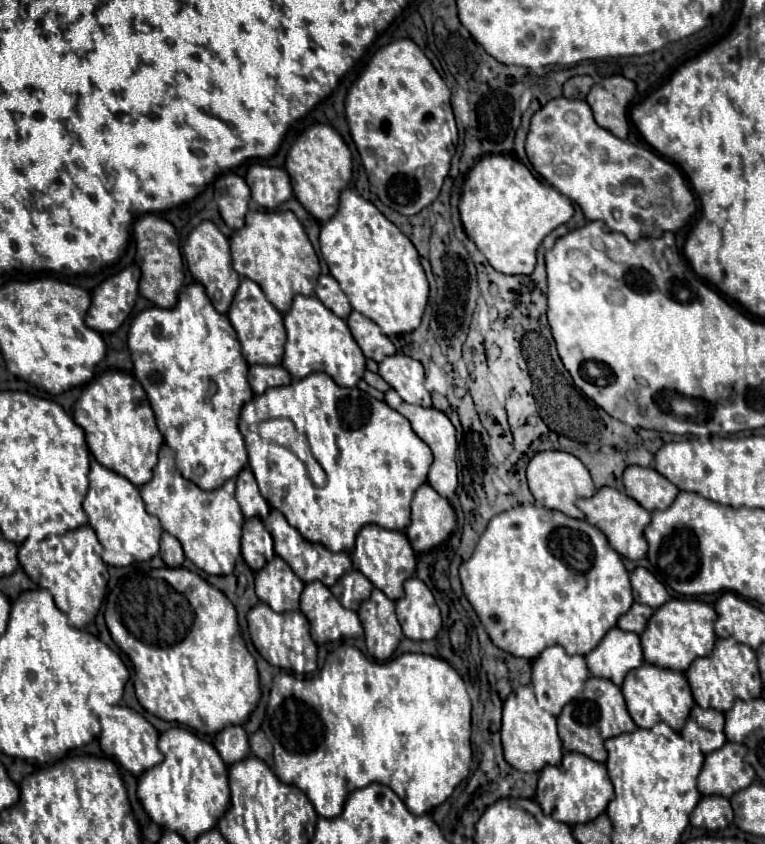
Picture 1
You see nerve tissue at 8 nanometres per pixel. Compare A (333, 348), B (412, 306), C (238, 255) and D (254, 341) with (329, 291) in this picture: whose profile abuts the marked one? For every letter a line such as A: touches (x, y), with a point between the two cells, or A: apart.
A: touches (328, 308)
B: touches (342, 291)
C: touches (315, 285)
D: apart

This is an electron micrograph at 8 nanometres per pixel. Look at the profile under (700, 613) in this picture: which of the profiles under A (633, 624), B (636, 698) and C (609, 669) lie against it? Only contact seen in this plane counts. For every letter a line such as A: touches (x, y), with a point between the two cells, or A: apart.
A: touches (647, 623)
B: touches (663, 667)
C: touches (641, 648)

